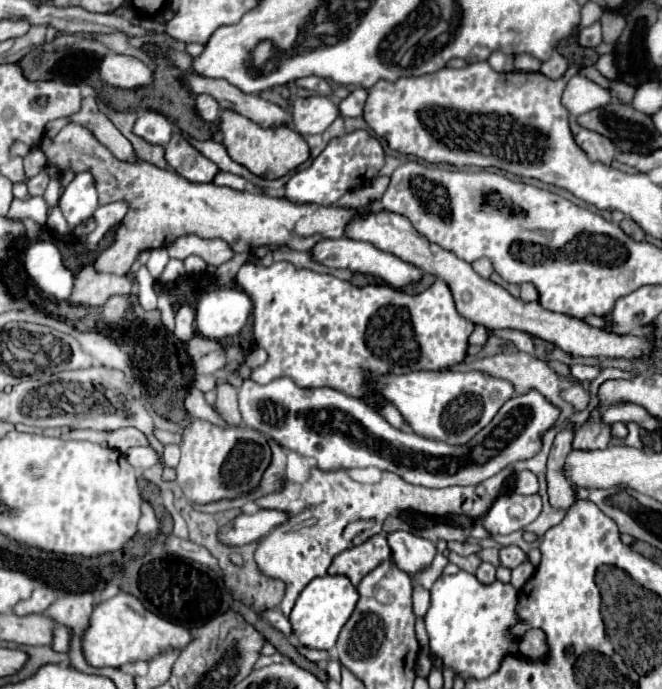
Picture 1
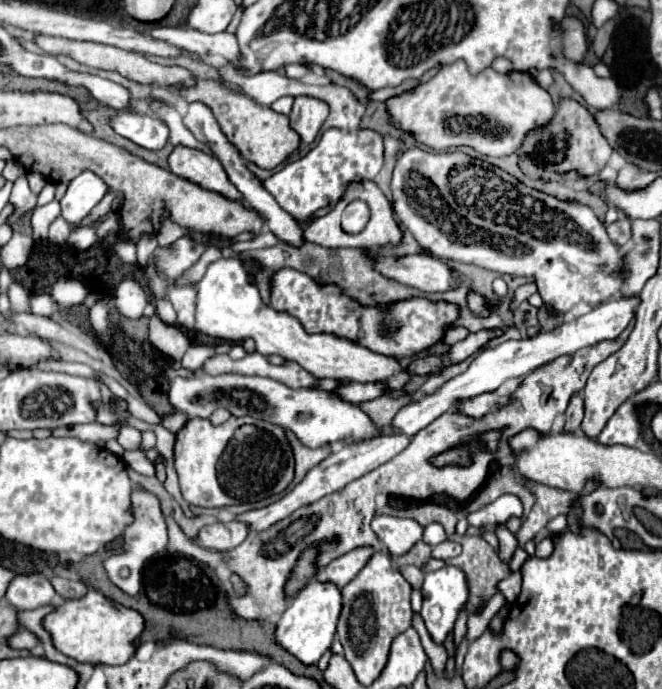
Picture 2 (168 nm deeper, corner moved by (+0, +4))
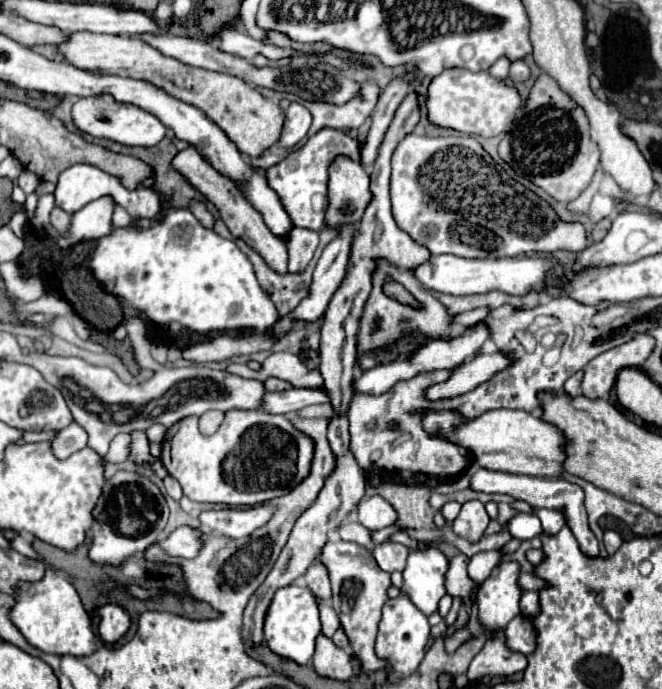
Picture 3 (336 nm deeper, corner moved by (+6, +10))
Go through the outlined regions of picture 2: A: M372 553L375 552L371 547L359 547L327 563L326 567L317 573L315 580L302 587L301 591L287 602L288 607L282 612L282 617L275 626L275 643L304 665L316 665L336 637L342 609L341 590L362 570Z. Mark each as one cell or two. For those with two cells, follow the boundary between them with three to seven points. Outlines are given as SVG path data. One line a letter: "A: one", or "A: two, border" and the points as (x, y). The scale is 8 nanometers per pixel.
A: two, border (314, 580), (331, 582), (340, 590)

